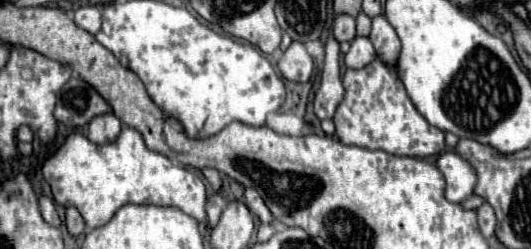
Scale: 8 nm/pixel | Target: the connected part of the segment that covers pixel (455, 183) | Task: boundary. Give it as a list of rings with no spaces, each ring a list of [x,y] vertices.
[[[442,152],[436,158],[436,166],[446,180],[446,200],[462,202],[468,198],[476,184],[476,174],[466,160],[462,160],[456,152]]]

